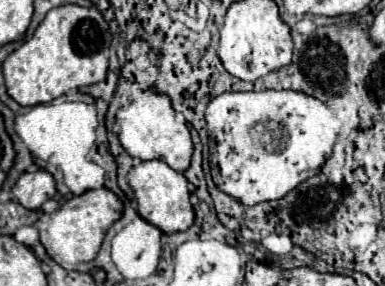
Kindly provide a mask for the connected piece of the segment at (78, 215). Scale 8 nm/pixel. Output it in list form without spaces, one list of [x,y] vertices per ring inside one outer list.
[[[108,188],[88,190],[86,194],[74,196],[66,200],[60,210],[52,212],[50,224],[46,230],[48,236],[48,254],[60,264],[60,266],[76,266],[82,262],[92,262],[100,250],[100,244],[104,240],[106,230],[122,216],[122,202],[120,198],[110,192]]]

